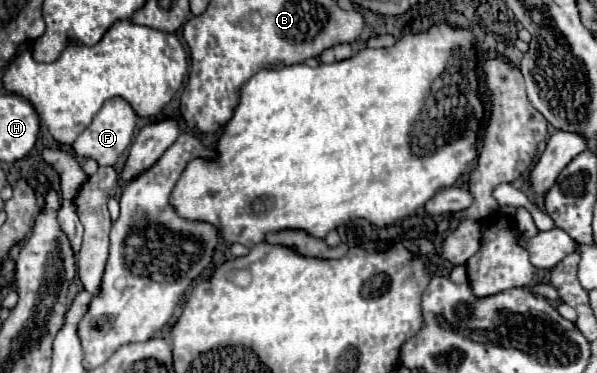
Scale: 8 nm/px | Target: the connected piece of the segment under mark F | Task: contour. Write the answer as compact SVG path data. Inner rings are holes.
M112 98L102 106L102 110L92 120L92 124L76 138L76 142L72 144L72 150L78 158L96 160L98 166L116 166L120 156L132 144L134 126L136 126L136 112L132 110L132 106L122 98Z

